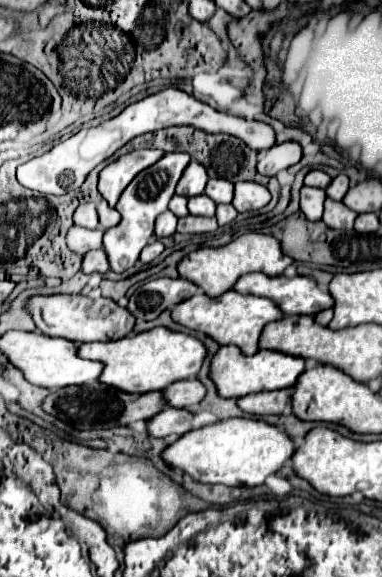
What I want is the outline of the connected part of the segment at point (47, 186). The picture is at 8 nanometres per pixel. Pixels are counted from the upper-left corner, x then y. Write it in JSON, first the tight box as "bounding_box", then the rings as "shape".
{"bounding_box":[17,87,275,195],"shape":[[[169,87],[163,89],[155,95],[149,95],[137,103],[131,103],[129,107],[125,107],[117,117],[91,127],[91,129],[81,129],[75,135],[71,135],[69,139],[61,141],[59,145],[55,145],[51,151],[43,153],[41,157],[35,157],[23,165],[17,167],[17,181],[33,191],[39,193],[51,193],[51,195],[63,195],[71,189],[79,189],[83,185],[83,181],[87,179],[87,175],[105,159],[109,159],[117,149],[121,149],[127,141],[131,141],[137,135],[143,133],[151,133],[157,129],[165,129],[165,127],[173,127],[173,125],[193,125],[205,133],[227,133],[233,137],[239,137],[241,141],[245,141],[247,147],[255,149],[255,151],[263,151],[263,149],[271,149],[275,145],[275,131],[271,129],[271,125],[261,123],[261,121],[249,121],[243,117],[233,117],[227,113],[221,113],[213,107],[209,107],[207,103],[195,99],[193,95],[187,95],[181,89]]]}

